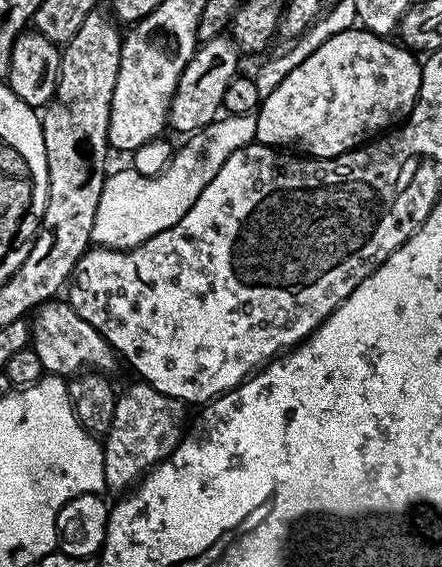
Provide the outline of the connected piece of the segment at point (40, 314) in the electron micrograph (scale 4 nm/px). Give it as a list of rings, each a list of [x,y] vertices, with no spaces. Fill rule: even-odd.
[[[50,300],[38,306],[31,318],[31,349],[43,363],[46,374],[76,376],[82,372],[110,372],[119,363],[113,345],[65,300]]]

